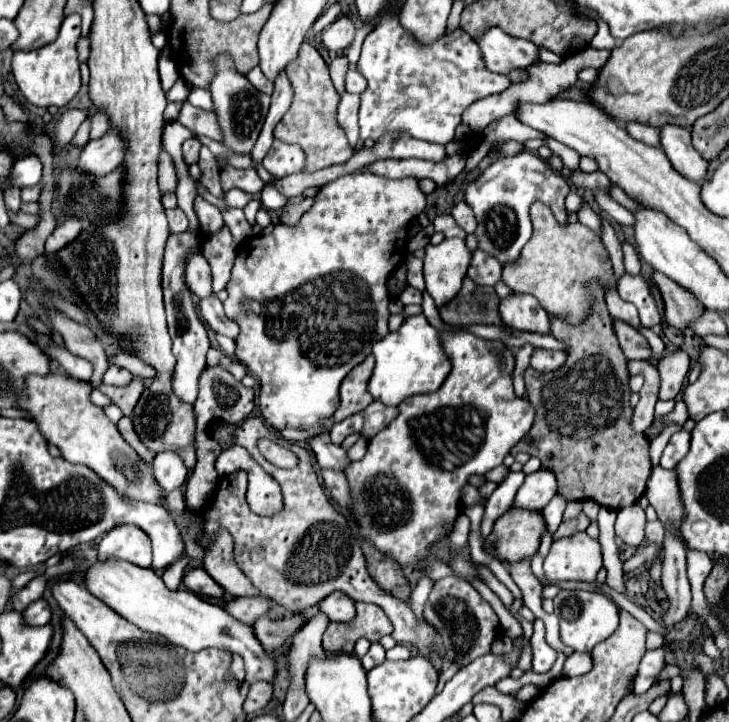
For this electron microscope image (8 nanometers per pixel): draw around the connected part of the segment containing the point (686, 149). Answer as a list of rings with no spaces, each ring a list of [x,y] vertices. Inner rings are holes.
[[[663,125],[659,127],[659,145],[673,163],[673,167],[695,183],[707,179],[707,161],[695,151],[691,143],[691,131],[687,127]]]

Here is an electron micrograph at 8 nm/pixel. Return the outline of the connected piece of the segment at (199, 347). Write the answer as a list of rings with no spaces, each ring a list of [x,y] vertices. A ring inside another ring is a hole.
[[[185,231],[179,235],[169,235],[167,247],[165,247],[165,261],[163,261],[163,295],[165,295],[165,311],[167,311],[167,323],[169,323],[169,335],[173,339],[173,355],[177,357],[177,365],[173,371],[173,393],[187,405],[193,405],[199,393],[199,377],[205,371],[205,353],[209,351],[209,337],[203,321],[199,319],[191,291],[185,285],[185,255],[189,251],[199,249],[201,239],[197,239],[195,233]]]

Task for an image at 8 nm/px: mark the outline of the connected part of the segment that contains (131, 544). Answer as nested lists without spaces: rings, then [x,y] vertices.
[[[115,527],[99,543],[99,559],[107,557],[117,557],[139,567],[151,567],[151,541],[139,527]]]

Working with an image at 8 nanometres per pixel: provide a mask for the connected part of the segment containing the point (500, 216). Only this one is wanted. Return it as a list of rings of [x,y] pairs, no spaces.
[[[523,151],[509,159],[499,159],[493,165],[489,165],[477,179],[469,181],[463,193],[465,203],[475,213],[477,229],[475,237],[481,251],[487,251],[487,255],[499,259],[499,263],[511,265],[519,259],[523,245],[531,237],[531,221],[529,221],[529,205],[533,201],[543,201],[551,207],[555,219],[559,225],[567,225],[567,209],[565,209],[565,197],[569,195],[571,187],[567,179],[553,171],[547,161],[537,157],[535,153]]]

